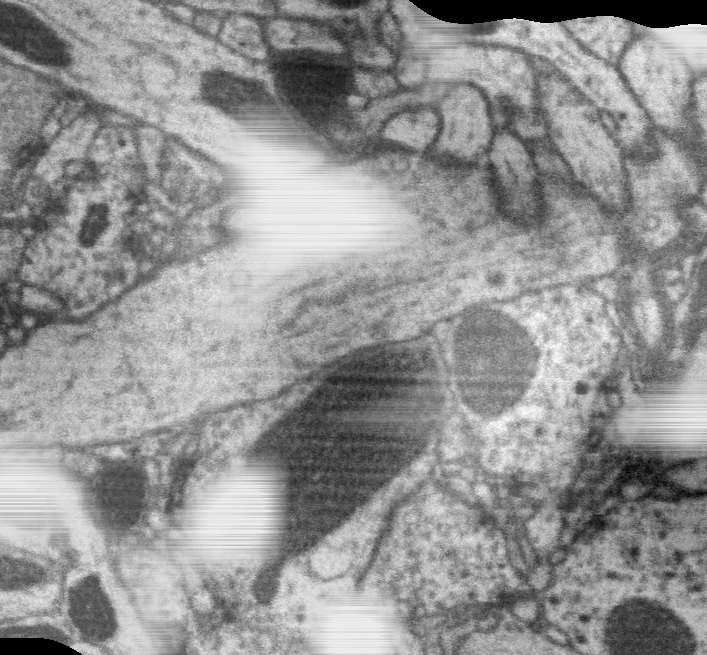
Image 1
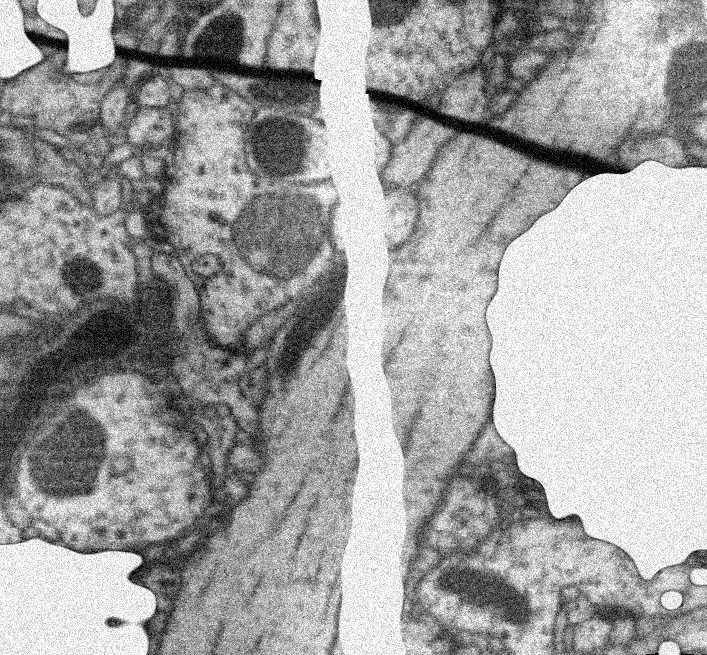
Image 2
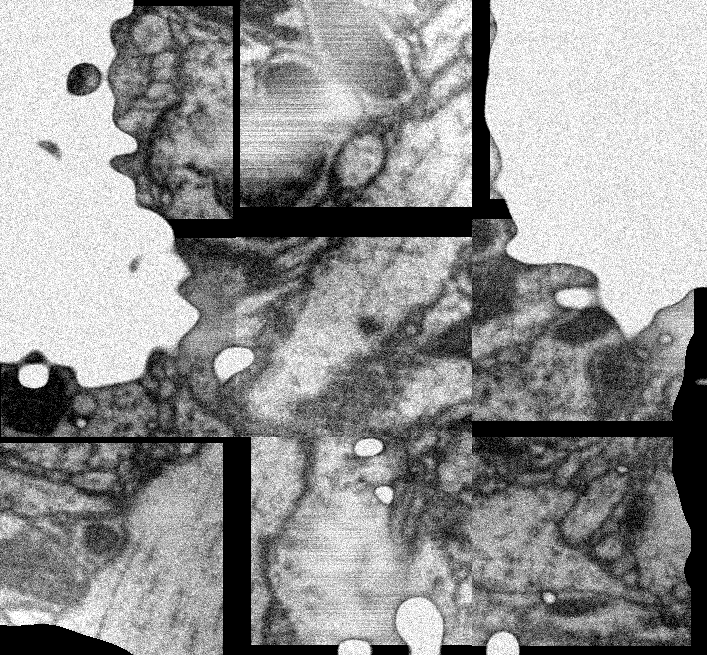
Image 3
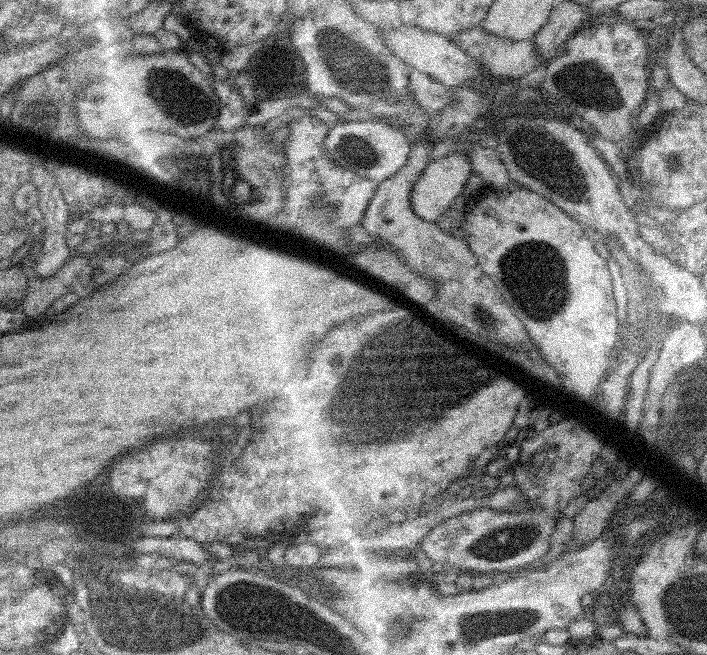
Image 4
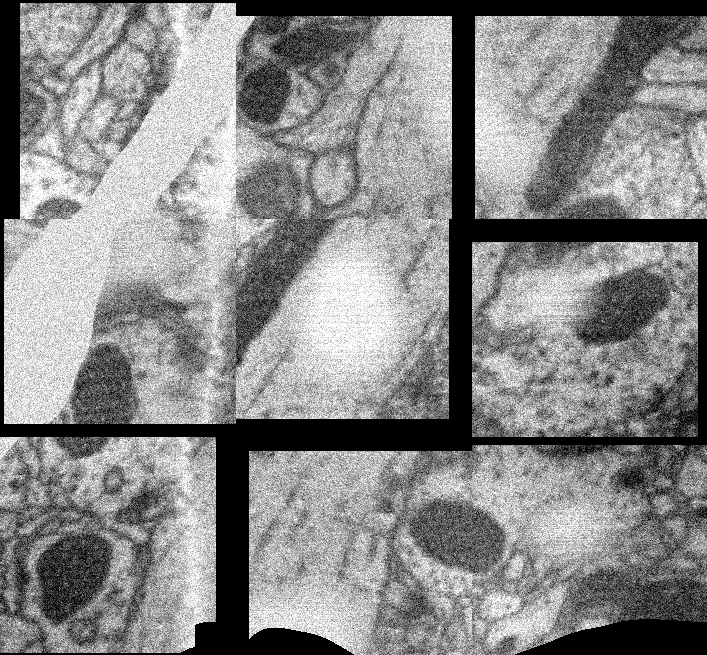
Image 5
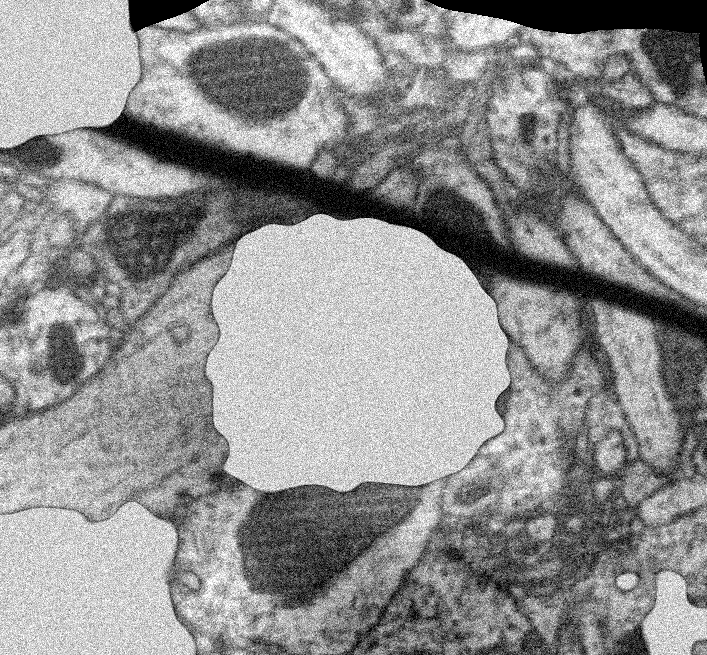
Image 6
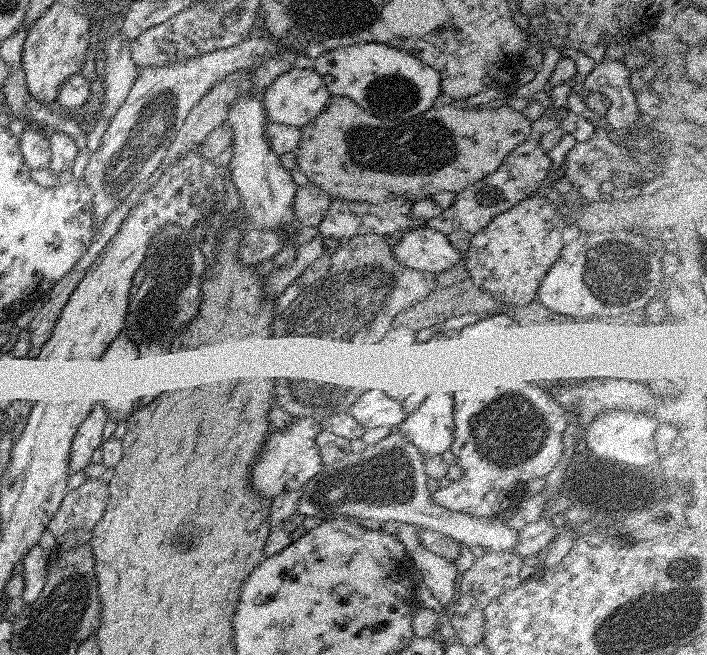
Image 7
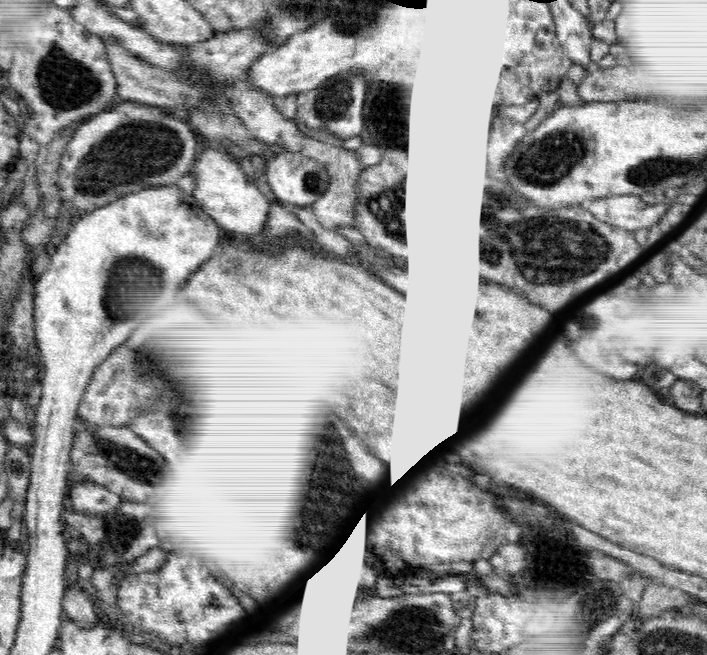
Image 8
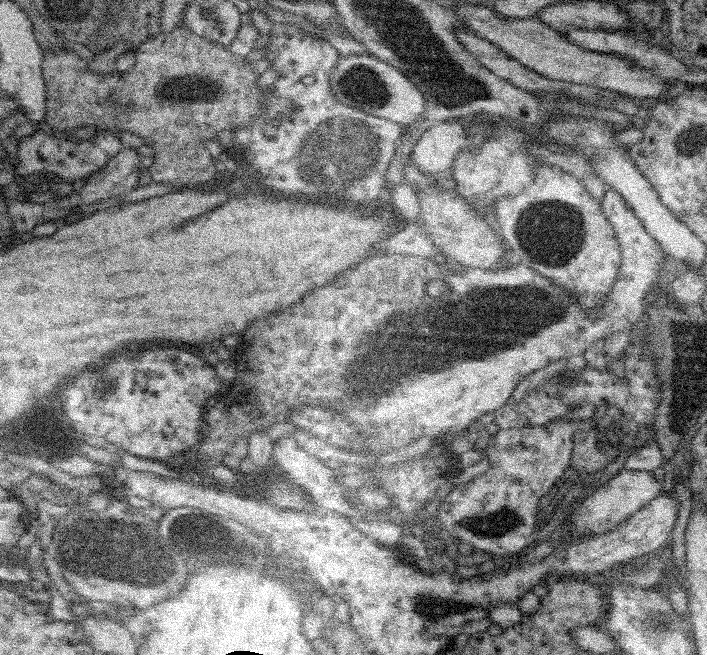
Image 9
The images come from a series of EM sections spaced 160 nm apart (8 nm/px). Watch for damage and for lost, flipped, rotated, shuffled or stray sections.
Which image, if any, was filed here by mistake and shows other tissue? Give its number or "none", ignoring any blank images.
7

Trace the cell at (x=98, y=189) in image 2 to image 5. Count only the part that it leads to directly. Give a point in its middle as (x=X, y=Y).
(x=96, y=121)

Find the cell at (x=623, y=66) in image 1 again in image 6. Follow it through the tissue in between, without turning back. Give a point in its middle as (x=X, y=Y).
(x=598, y=162)

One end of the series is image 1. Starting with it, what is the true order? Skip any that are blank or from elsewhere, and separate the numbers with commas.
1, 6, 8, 4, 9, 3, 2, 5

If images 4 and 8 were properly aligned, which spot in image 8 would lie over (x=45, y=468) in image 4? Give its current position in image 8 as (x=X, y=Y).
(x=647, y=532)

